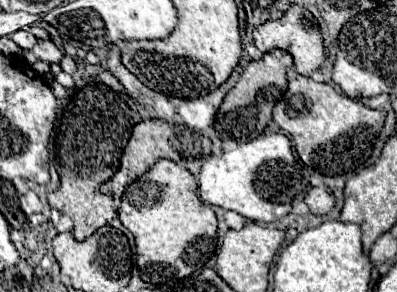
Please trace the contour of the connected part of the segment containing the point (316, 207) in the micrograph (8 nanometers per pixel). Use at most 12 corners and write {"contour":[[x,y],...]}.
{"contour":[[326,186],[309,188],[312,214],[328,214],[334,196]]}

